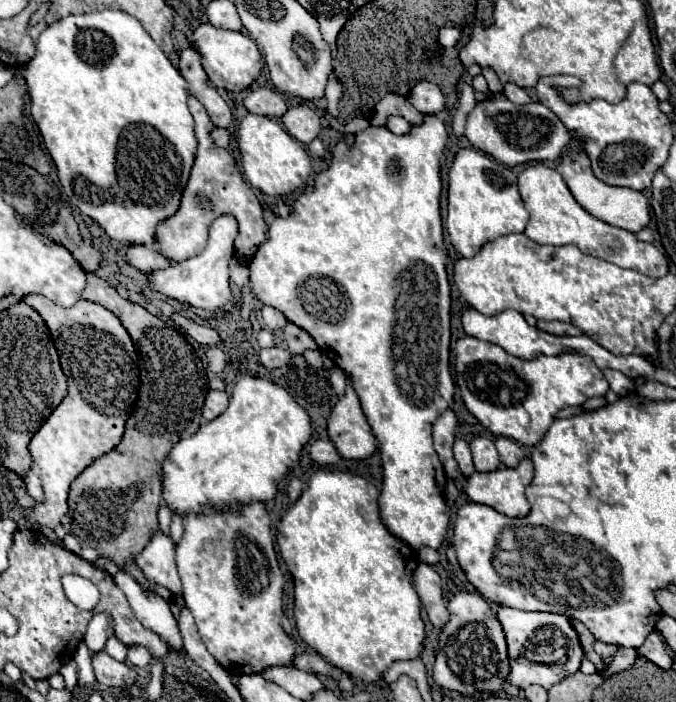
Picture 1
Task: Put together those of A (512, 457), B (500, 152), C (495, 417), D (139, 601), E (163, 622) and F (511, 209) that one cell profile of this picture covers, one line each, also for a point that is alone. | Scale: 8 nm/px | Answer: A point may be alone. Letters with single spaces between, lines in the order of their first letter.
A
B
C
D E
F

